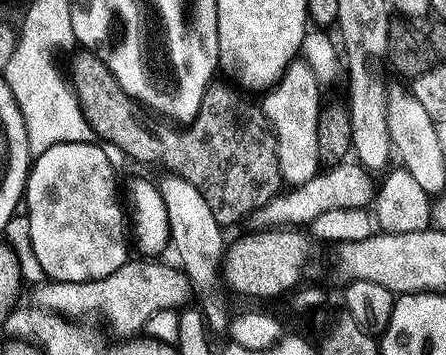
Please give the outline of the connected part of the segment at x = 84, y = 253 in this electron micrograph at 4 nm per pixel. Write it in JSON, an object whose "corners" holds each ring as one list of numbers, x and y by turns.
{"corners":[[63,144,32,161,24,207,29,207,29,244,37,264,50,281,86,284,111,278,129,263,131,228,117,193,119,172,112,168,102,145]]}

